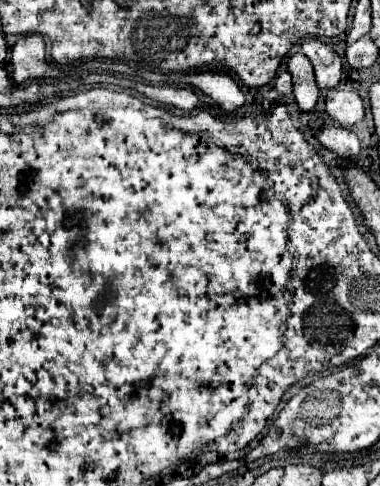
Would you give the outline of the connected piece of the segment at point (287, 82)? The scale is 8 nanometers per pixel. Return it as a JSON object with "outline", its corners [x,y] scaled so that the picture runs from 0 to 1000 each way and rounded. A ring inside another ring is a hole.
{"outline":[[[739,148],[739,152],[729,156],[724,185],[734,189],[734,198],[755,198],[755,193],[766,193],[766,152],[761,152],[761,148]]]}

